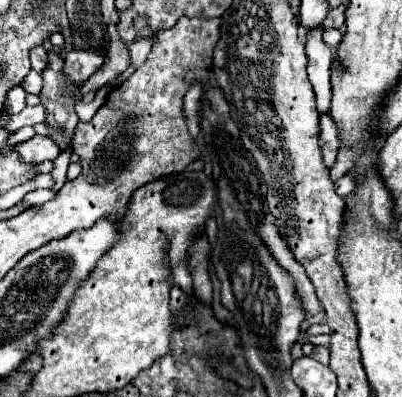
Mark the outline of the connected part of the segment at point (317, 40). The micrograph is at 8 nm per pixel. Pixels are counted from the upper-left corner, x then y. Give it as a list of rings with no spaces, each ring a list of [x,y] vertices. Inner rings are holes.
[[[311,30],[307,34],[307,74],[313,84],[317,96],[317,110],[319,114],[329,112],[331,102],[331,84],[329,84],[329,66],[333,62],[333,50],[321,40],[321,30]]]

